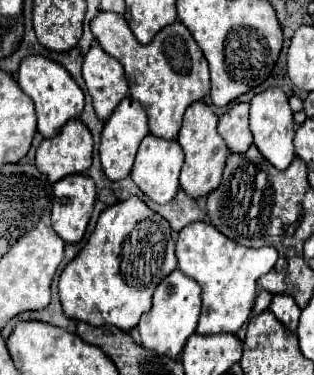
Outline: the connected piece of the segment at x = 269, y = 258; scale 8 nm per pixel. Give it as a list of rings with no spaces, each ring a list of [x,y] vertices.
[[[194,222],[178,232],[176,258],[178,258],[178,270],[182,270],[188,278],[196,280],[202,288],[202,314],[196,332],[236,334],[238,328],[250,316],[250,310],[254,306],[254,298],[258,294],[256,280],[276,264],[278,252],[274,250],[274,246],[262,246],[262,248],[240,246],[234,240],[222,236],[212,224]]]

